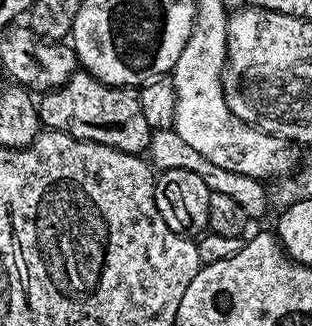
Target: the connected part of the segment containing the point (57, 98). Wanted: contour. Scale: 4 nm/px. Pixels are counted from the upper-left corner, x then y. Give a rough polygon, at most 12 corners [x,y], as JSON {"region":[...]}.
{"region":[[78,69],[39,96],[41,124],[131,155],[153,128],[135,87]]}

